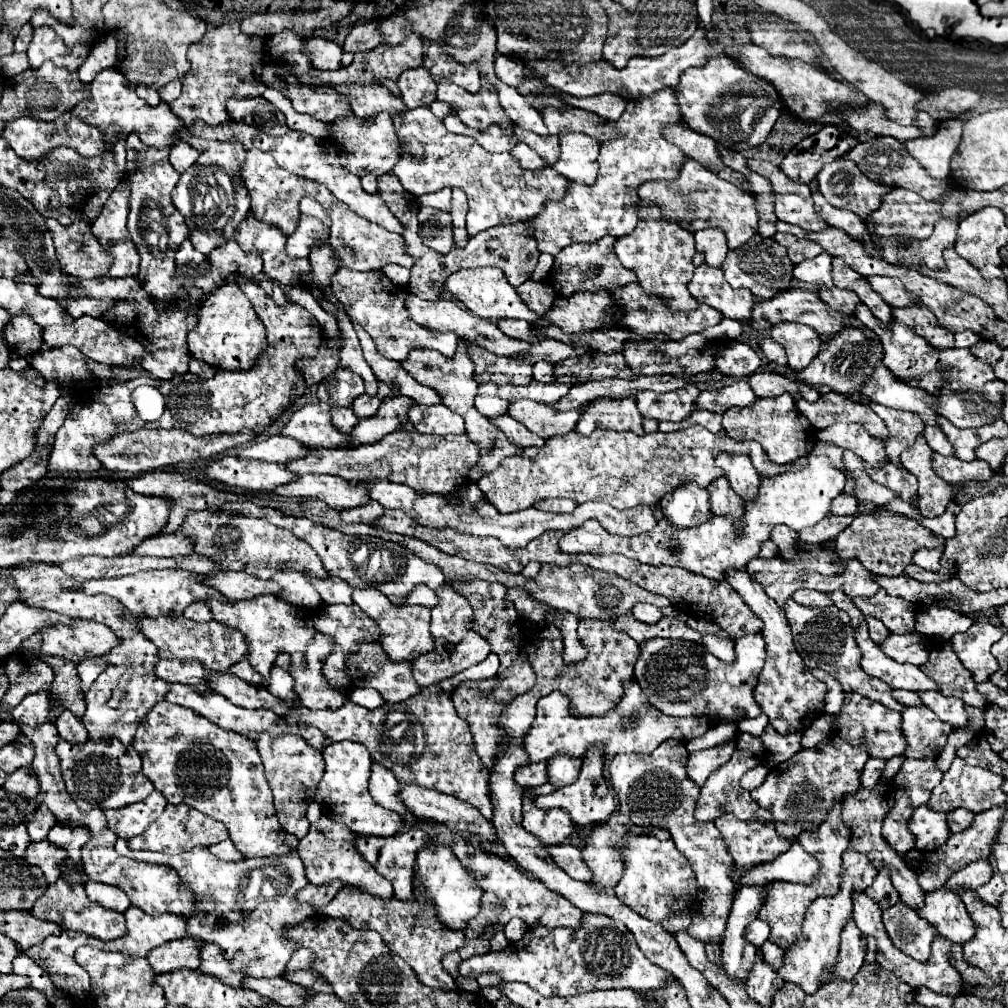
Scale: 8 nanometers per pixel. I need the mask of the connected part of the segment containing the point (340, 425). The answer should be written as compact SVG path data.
M332 408L330 416L332 416L334 428L344 434L348 434L354 428L354 424L358 422L358 418L354 416L354 412L350 408Z

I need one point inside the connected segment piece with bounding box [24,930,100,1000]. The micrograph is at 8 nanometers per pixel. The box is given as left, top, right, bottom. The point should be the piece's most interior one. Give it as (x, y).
(56, 954)

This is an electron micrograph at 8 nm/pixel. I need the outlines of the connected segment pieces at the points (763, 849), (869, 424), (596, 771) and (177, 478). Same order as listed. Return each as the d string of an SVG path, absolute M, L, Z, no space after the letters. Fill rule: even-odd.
M758 810L754 812L754 816L750 820L738 820L734 818L734 814L724 814L722 818L718 818L718 822L714 822L716 828L720 830L724 842L728 844L728 852L732 854L734 858L734 864L736 866L742 866L742 868L750 868L750 866L756 866L756 864L762 864L762 862L768 862L768 860L774 860L778 854L782 854L782 850L786 852L790 848L790 844L794 844L796 840L786 840L786 838L780 838L774 830L774 820L770 818L770 814L766 814L766 810Z
M836 392L822 394L814 404L810 404L810 402L798 402L796 408L816 428L826 428L826 426L832 426L836 422L858 422L874 438L878 438L882 442L886 442L886 438L888 438L886 424L878 418L876 412L872 412L864 404L850 402L850 400L842 398Z
M588 746L586 754L582 758L582 770L580 770L578 780L570 786L554 790L548 796L538 796L538 798L534 798L534 802L538 802L540 808L564 808L566 812L570 812L570 816L574 818L574 824L578 824L578 826L588 826L588 824L596 824L598 820L606 820L606 816L610 816L616 810L616 798L610 792L608 782L602 774L604 756L606 756L606 752L600 746Z
M155 470L152 472L146 472L146 474L140 474L132 480L128 480L130 488L138 494L146 494L146 496L160 496L160 498L168 498L174 502L172 506L172 512L170 512L170 518L168 518L168 526L164 526L162 532L174 532L182 526L188 510L214 510L222 504L222 500L234 500L236 496L234 494L228 494L228 492L218 492L214 488L210 488L210 484L204 484L200 480L196 480L192 474L176 474L176 472L166 472L163 470Z

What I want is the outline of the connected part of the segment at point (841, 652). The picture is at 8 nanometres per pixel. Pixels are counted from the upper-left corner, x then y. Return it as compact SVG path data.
M794 600L784 604L784 612L788 618L788 624L792 628L792 636L794 636L794 646L798 650L798 654L802 656L804 664L812 670L812 668L820 668L826 670L828 674L832 674L834 678L838 678L838 682L842 684L844 692L858 692L874 702L884 704L890 710L902 712L904 706L900 702L894 702L892 698L892 688L886 686L886 682L878 682L874 678L870 678L860 666L858 666L858 644L854 642L854 634L852 634L852 624L850 624L850 616L844 610L838 610L836 606L828 606L824 610L818 608L804 608L798 606Z

